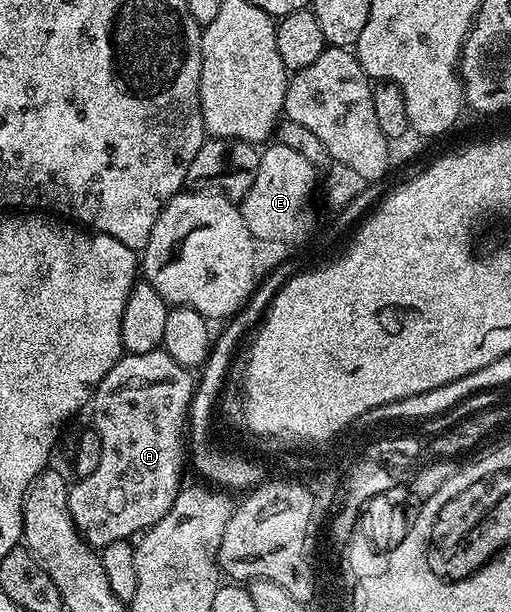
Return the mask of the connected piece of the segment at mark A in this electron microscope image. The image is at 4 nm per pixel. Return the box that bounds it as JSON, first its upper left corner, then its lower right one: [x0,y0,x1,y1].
[70,349,195,549]

